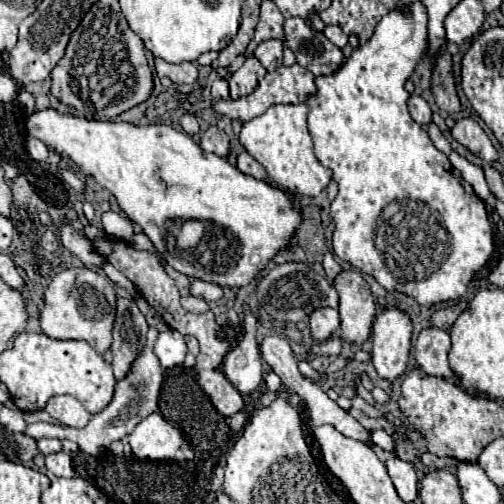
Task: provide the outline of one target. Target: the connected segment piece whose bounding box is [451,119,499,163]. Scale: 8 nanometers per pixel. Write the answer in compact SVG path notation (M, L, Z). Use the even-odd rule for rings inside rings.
M459 119L455 127L451 129L451 135L455 141L459 141L465 149L469 149L473 155L477 155L485 163L495 163L499 159L499 153L493 147L491 139L473 119Z

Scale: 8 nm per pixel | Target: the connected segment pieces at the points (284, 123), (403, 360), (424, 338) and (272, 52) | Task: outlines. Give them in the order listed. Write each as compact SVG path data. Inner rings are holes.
M271 105L263 115L243 123L239 141L241 145L267 169L277 187L293 195L315 197L331 181L329 169L325 169L313 151L313 137L307 129L307 105Z
M385 309L373 323L373 367L385 381L395 381L403 375L411 349L413 325L401 309Z
M435 327L423 329L415 341L417 367L433 377L453 377L453 371L447 361L449 347L451 339L445 329Z
M281 39L261 41L261 45L255 49L253 55L261 61L261 65L263 65L267 71L275 71L277 67L281 67L281 59L283 59Z

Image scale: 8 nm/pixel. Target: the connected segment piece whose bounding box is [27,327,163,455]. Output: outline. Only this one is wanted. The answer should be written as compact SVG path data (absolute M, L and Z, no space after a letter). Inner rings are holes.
M149 329L147 333L147 343L145 347L141 349L141 353L137 355L137 359L131 363L131 369L129 373L117 381L117 387L115 387L115 395L111 399L111 403L91 415L87 427L83 429L73 429L73 427L67 427L67 425L51 425L51 423L31 423L27 425L27 435L33 437L33 439L43 439L43 437L57 437L57 439L71 439L75 443L79 443L81 451L89 453L89 455L99 455L101 451L105 451L113 441L117 439L123 439L127 437L135 425L139 421L143 421L147 415L155 413L157 411L157 399L159 399L159 389L161 389L161 381L163 381L163 369L161 369L161 363L157 359L157 355L153 353L153 343L157 341L157 329Z

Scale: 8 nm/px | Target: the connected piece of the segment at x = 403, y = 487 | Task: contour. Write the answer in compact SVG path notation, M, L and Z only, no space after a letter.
M391 455L385 465L387 465L389 477L391 477L399 497L405 503L415 501L419 497L419 479L417 479L415 467L411 463L407 463L407 461L401 461L397 455Z

